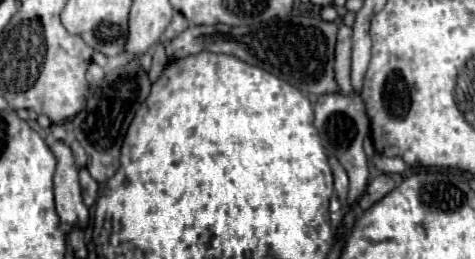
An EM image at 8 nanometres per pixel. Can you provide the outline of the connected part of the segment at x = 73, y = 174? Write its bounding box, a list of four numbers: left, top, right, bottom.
[51,142,89,230]

